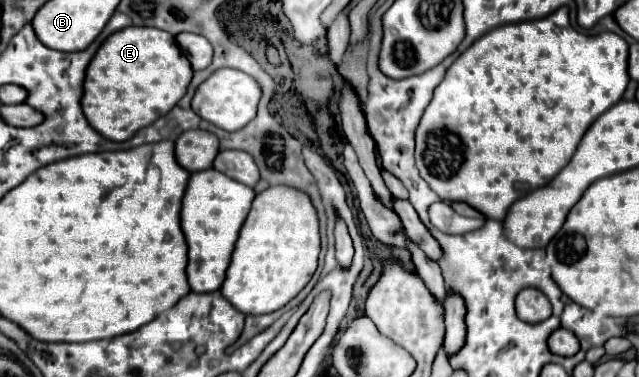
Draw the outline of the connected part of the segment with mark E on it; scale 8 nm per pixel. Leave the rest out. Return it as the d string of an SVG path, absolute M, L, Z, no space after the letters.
M131 25L107 37L105 43L95 53L85 73L81 107L83 107L83 113L89 125L95 127L95 131L101 137L109 141L127 141L141 127L147 127L153 121L157 121L161 115L169 113L179 103L179 99L185 95L187 85L191 83L191 77L193 77L191 63L187 61L183 51L177 47L173 35L169 35L167 31L155 29L155 27L133 27Z

